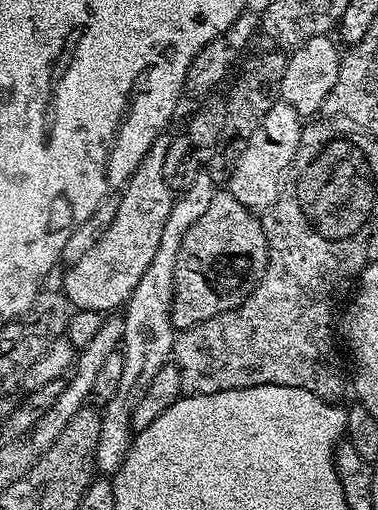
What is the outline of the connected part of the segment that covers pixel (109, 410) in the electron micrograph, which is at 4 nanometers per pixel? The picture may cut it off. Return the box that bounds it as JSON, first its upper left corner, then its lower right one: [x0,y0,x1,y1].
[94,172,216,476]

